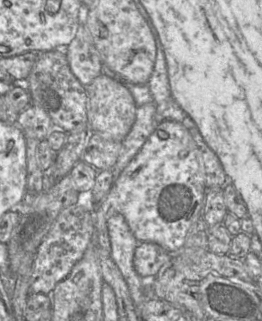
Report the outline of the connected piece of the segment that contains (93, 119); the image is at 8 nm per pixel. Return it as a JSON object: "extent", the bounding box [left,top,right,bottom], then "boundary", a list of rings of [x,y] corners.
{"extent":[85,73,138,142],"boundary":[[[104,73],[85,86],[85,89],[89,131],[112,141],[123,142],[135,122],[138,107],[129,89]]]}

